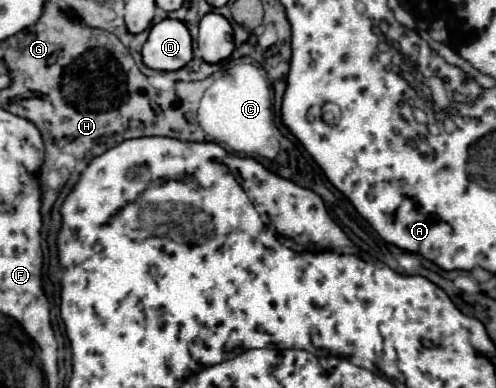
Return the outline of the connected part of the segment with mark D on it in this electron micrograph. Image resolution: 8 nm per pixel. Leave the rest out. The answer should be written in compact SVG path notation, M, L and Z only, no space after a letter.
M165 18L159 24L155 24L149 32L149 38L143 46L143 62L153 70L179 70L187 62L191 62L191 34L187 26L179 20Z

